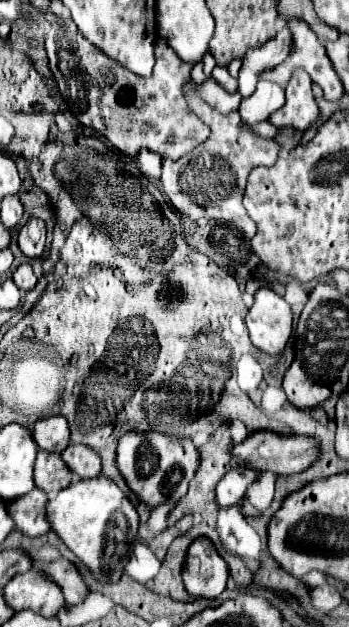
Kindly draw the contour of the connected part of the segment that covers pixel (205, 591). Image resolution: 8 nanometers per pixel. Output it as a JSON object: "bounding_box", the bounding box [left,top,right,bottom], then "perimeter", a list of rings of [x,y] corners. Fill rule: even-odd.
{"bounding_box":[182,537,230,597],"perimeter":[[[198,537],[188,547],[186,557],[188,559],[182,573],[186,591],[194,597],[218,597],[226,589],[230,569],[218,555],[214,543],[208,537]]]}

